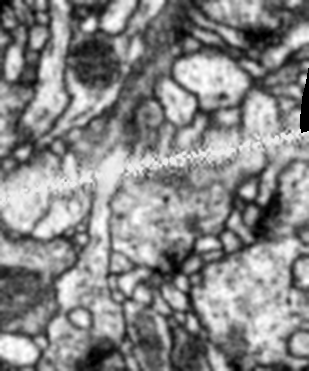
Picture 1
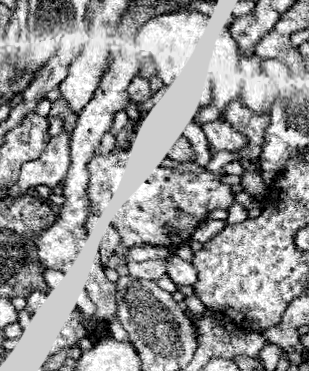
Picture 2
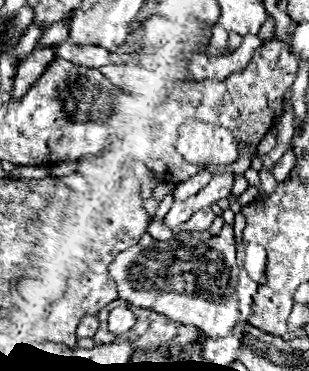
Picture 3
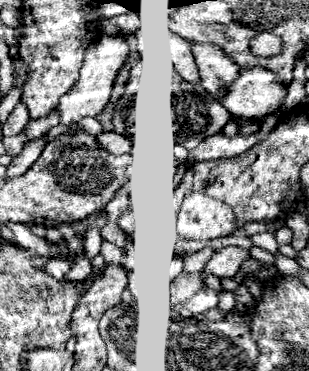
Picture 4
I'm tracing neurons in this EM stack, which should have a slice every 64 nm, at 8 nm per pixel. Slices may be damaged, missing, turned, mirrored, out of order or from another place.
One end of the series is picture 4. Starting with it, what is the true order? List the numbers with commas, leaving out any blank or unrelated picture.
4, 3, 1, 2

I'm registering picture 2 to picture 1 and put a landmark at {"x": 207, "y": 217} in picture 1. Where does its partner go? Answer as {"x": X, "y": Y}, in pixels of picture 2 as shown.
{"x": 216, "y": 191}

